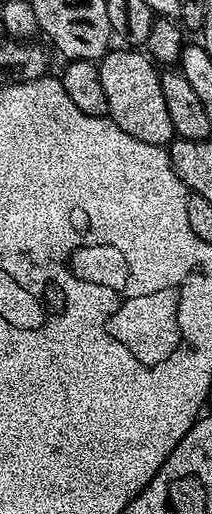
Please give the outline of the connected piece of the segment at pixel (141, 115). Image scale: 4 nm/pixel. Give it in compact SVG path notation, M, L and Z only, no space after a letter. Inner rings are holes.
M109 50L98 64L102 87L106 89L108 116L122 130L126 130L130 138L138 138L138 142L167 145L173 139L174 133L170 110L166 110L166 98L162 98L157 65L143 51L124 51L128 52Z

